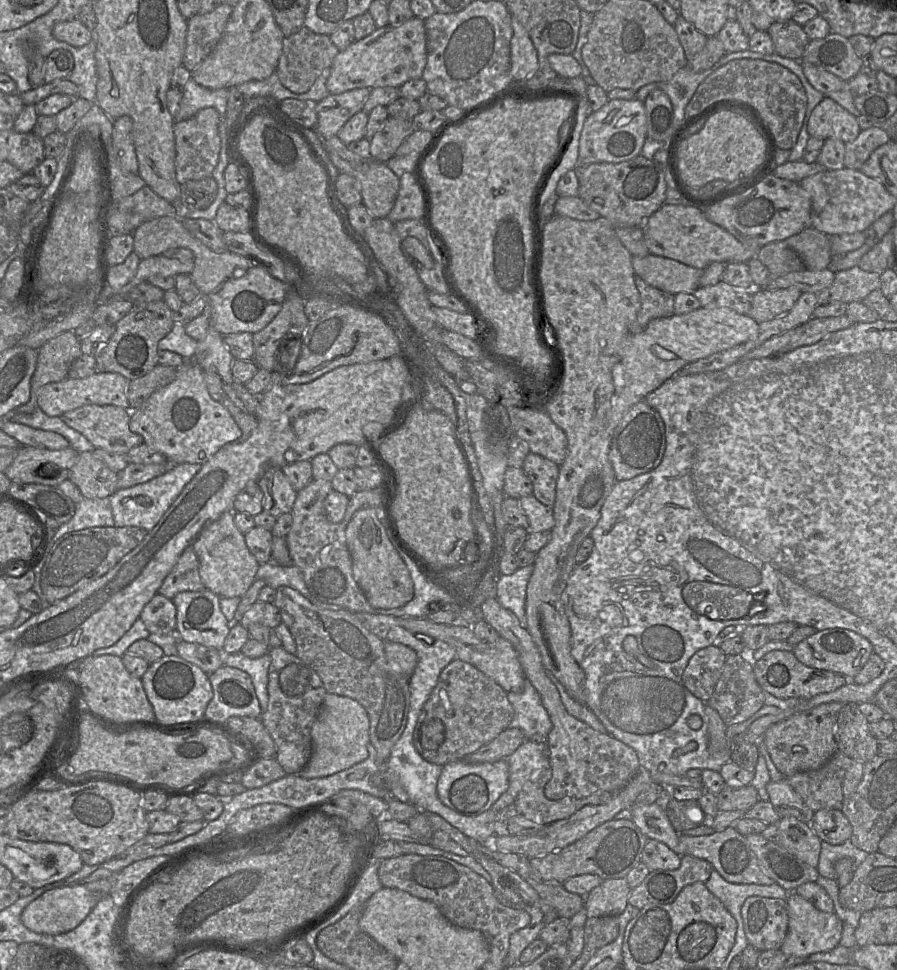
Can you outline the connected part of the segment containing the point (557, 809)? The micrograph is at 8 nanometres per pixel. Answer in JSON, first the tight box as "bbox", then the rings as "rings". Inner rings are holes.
{"bbox":[513,769,614,825],"rings":[[[552,769],[534,771],[523,785],[513,804],[513,811],[542,825],[570,817],[586,805],[601,805],[608,802],[614,793],[598,791],[584,798],[563,798],[550,800],[544,794],[544,787],[552,777]]]}

